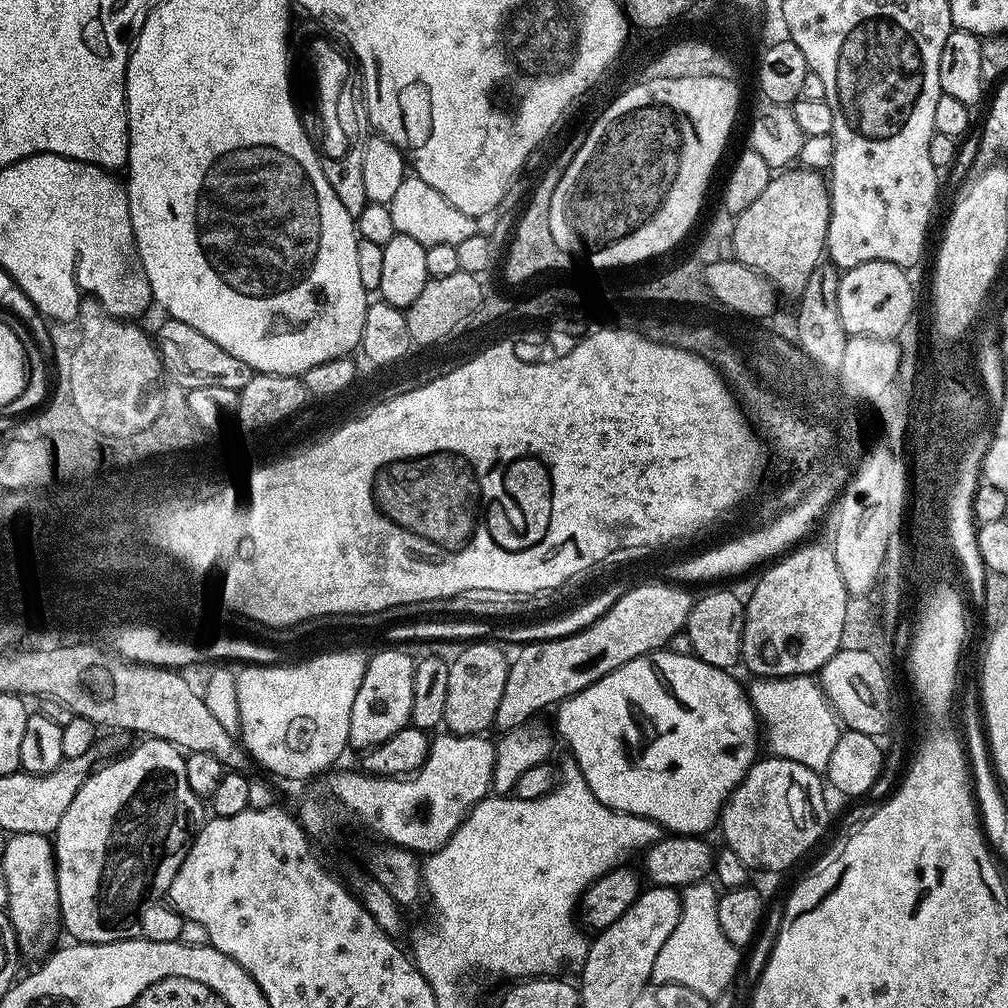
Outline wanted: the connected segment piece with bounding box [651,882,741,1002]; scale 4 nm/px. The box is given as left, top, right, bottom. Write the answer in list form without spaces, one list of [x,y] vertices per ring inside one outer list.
[[[701,882],[689,884],[683,889],[680,897],[680,917],[678,926],[674,926],[670,938],[658,950],[658,958],[654,958],[654,970],[651,983],[677,984],[702,994],[710,1002],[719,1000],[732,987],[732,979],[736,976],[736,967],[740,964],[741,949],[722,934],[722,926],[718,926],[718,888],[715,883]]]

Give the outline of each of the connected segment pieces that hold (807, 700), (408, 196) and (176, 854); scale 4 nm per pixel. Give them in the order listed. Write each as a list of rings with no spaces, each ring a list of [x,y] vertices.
[[[812,676],[757,677],[751,682],[747,693],[766,734],[767,751],[823,773],[842,733],[823,688]]]
[[[415,174],[405,175],[402,186],[398,186],[394,198],[387,204],[390,210],[390,218],[394,218],[394,226],[397,233],[402,236],[415,238],[422,242],[425,248],[438,244],[461,244],[466,238],[477,235],[477,217],[462,214],[458,206],[446,202],[434,186],[422,182],[422,178]]]
[[[144,738],[139,741],[141,744],[133,743],[131,747],[127,749],[123,754],[116,756],[113,759],[109,759],[107,762],[101,763],[99,767],[92,770],[85,782],[82,783],[81,788],[78,790],[70,806],[66,806],[66,810],[60,815],[60,821],[56,827],[54,833],[54,851],[56,854],[56,877],[58,878],[58,898],[60,899],[60,919],[62,921],[63,931],[69,932],[72,935],[73,941],[81,944],[109,944],[110,942],[118,942],[119,940],[149,940],[150,942],[170,942],[171,940],[179,941],[180,931],[184,924],[179,912],[173,910],[167,903],[165,903],[168,891],[170,890],[170,882],[174,882],[174,874],[178,874],[178,870],[182,866],[182,862],[186,858],[188,853],[188,846],[194,839],[194,827],[192,823],[196,820],[196,804],[198,804],[198,798],[194,794],[194,790],[190,790],[190,782],[186,782],[186,766],[184,765],[185,753],[181,749],[177,748],[176,745],[171,744],[169,740],[153,740],[151,738]]]

